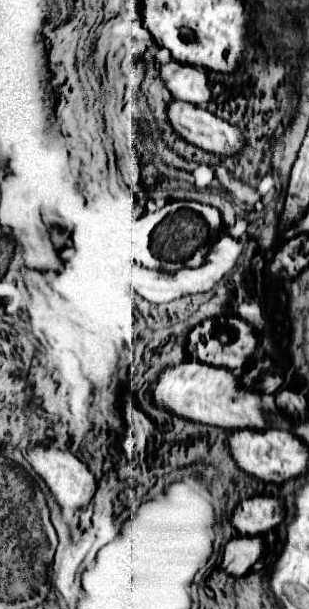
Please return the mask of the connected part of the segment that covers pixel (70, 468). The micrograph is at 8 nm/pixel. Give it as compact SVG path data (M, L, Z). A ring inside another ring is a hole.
M37 447L29 451L29 461L35 471L47 481L53 497L77 509L87 507L97 491L97 479L89 467L69 451Z

